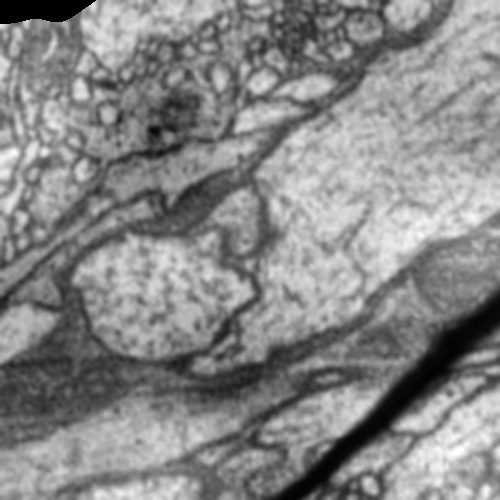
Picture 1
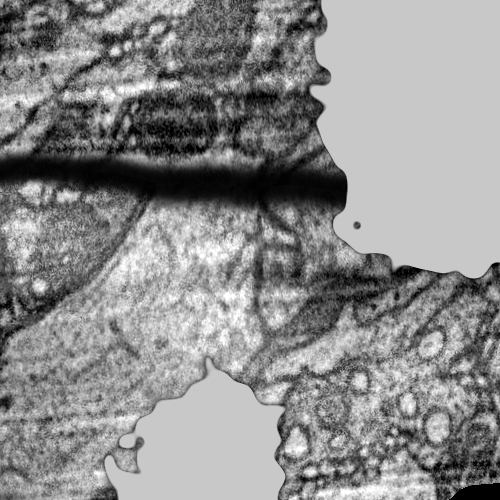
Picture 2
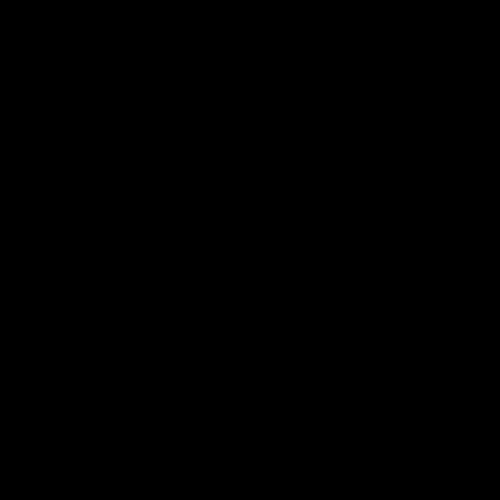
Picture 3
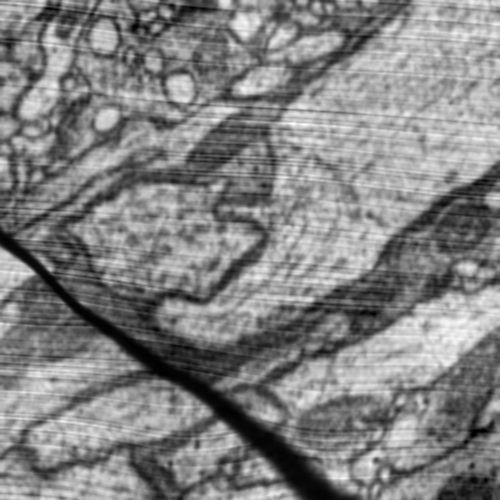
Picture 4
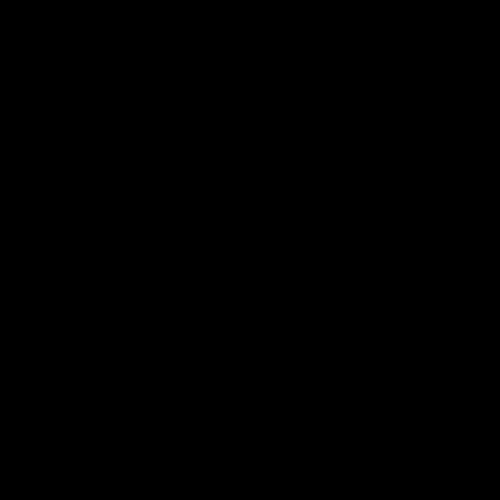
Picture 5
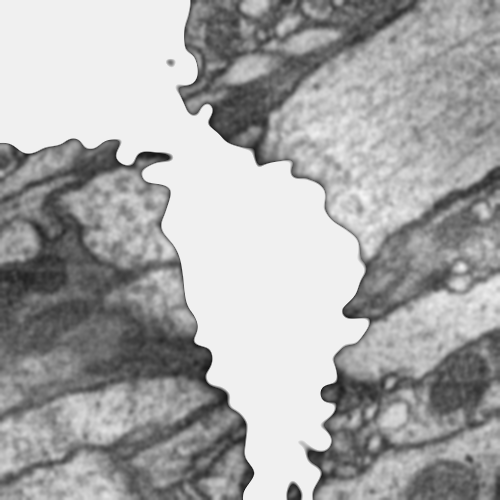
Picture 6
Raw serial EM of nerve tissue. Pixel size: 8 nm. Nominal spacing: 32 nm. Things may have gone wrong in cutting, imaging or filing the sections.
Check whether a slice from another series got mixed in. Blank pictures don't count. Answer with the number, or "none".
none

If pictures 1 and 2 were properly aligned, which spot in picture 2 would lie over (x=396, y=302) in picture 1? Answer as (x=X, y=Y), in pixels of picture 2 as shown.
(x=128, y=203)

